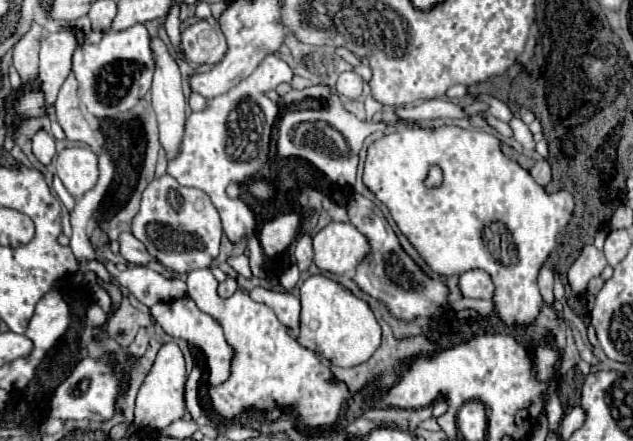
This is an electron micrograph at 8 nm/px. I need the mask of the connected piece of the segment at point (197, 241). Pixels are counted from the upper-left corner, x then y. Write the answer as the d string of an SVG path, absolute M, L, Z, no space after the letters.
M163 175L153 179L143 191L141 209L133 217L131 233L145 245L155 261L183 275L193 269L209 269L219 253L221 219L207 193L181 187L173 177Z

